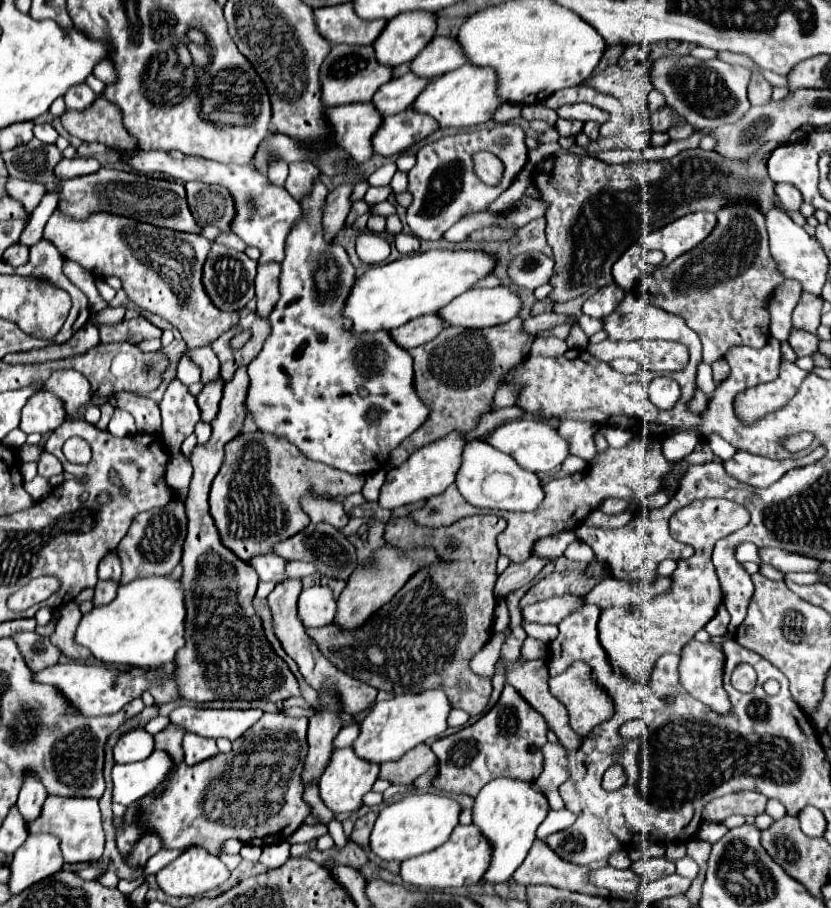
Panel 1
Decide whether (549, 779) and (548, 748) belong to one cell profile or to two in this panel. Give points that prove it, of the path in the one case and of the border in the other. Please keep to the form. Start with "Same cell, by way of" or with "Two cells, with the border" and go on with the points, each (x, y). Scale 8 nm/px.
Same cell, by way of (551, 764)

